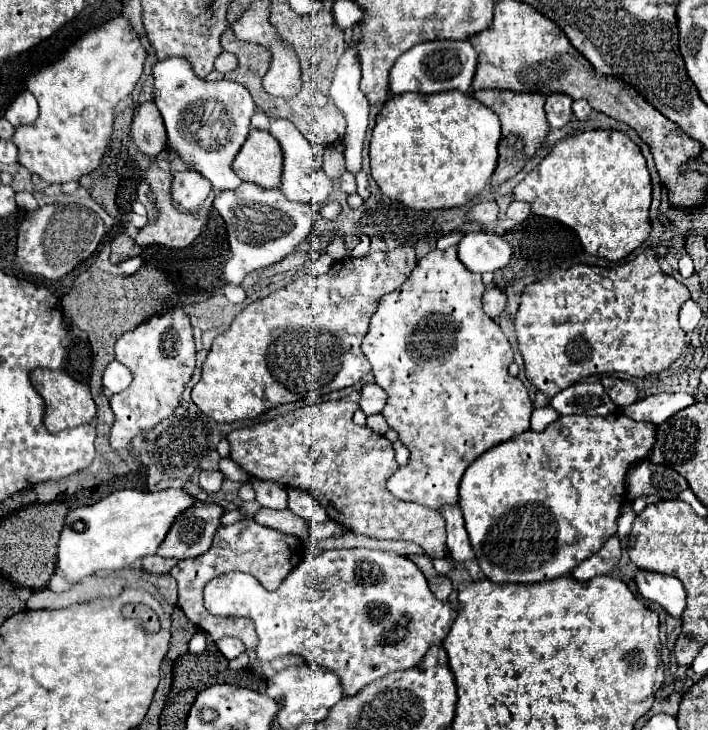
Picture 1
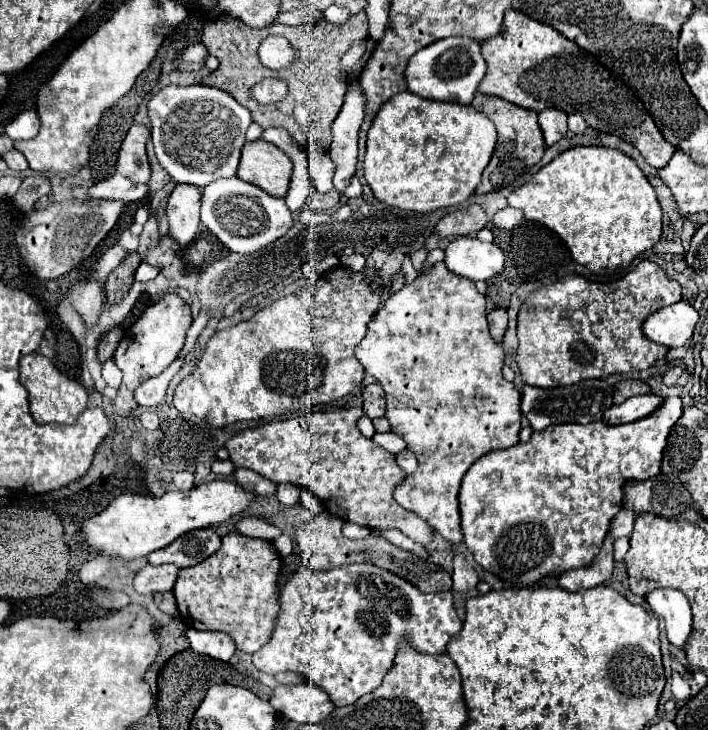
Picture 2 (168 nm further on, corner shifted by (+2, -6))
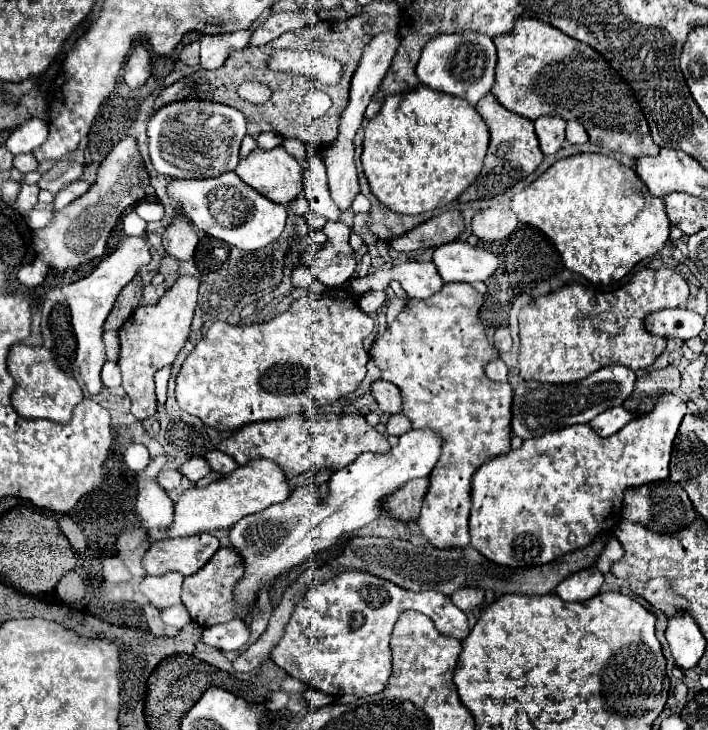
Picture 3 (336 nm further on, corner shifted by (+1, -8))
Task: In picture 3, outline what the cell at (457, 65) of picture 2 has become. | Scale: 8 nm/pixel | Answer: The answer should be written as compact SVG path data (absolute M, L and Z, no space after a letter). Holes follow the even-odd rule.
M462 31L462 45L426 45L416 65L416 75L422 85L476 105L494 85L494 67L496 47L492 39L474 31Z

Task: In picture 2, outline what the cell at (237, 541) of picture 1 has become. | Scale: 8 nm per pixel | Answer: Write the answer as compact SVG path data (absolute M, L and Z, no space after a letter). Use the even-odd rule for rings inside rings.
M237 533L225 535L221 539L221 547L217 549L217 553L213 553L213 557L207 557L205 561L201 561L201 565L179 569L179 577L177 577L173 593L175 593L177 609L179 609L183 623L187 627L201 629L201 631L223 629L225 633L229 633L235 639L235 643L241 651L255 653L271 639L271 633L275 629L275 619L277 619L277 611L279 611L279 599L277 599L279 567L281 567L281 561L269 543L265 543L261 539L237 535Z

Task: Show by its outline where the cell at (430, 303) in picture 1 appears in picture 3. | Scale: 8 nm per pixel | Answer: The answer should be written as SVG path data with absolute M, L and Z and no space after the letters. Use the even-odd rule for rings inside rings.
M446 283L430 299L408 299L398 317L372 343L368 355L382 373L382 379L400 387L402 415L412 423L412 429L430 429L442 439L442 453L436 469L430 473L430 487L424 497L418 527L424 537L444 547L466 547L470 543L468 515L470 515L470 479L474 471L488 459L508 453L512 441L512 397L510 383L498 383L486 377L484 367L498 359L498 351L488 343L484 325L480 321L480 307L484 297L470 283Z

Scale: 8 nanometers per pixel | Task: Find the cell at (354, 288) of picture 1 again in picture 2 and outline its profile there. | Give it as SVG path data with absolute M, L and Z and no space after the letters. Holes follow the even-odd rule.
M337 265L335 269L321 275L317 283L305 285L297 293L275 301L249 321L241 321L233 327L217 331L209 339L199 363L177 385L173 405L181 413L191 413L199 419L205 419L213 427L225 427L235 421L289 415L303 407L331 403L351 393L361 385L365 375L363 365L355 357L355 347L365 337L367 323L379 309L381 297L381 291L373 291L367 281L363 283L363 279L371 281L375 275L377 271L371 269L355 273L347 267Z

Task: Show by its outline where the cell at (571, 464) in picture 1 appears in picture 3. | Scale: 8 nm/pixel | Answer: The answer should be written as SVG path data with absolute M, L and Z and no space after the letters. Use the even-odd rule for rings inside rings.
M666 393L656 407L632 419L626 427L610 437L596 435L588 425L572 425L542 437L526 439L520 449L488 459L472 479L470 535L472 547L486 559L504 567L536 567L550 563L566 553L590 545L598 533L612 531L622 519L622 493L628 487L668 479L672 441L688 407L678 395Z

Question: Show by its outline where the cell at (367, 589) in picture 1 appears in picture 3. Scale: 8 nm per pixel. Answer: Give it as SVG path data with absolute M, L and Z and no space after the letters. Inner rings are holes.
M346 571L312 587L300 605L294 607L286 625L286 633L272 649L270 659L288 675L306 681L310 687L326 695L368 697L380 693L390 677L390 633L400 613L414 609L432 619L446 637L466 639L470 629L466 615L450 597L424 591L414 593L394 585L392 581L374 577L364 571Z

